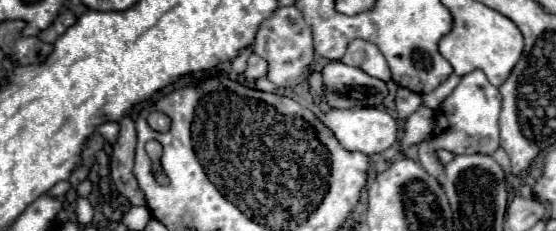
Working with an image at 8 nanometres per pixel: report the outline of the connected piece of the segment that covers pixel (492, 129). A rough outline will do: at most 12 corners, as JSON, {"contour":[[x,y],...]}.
{"contour":[[481,70],[441,102],[419,164],[435,178],[435,150],[493,154],[501,94]]}

